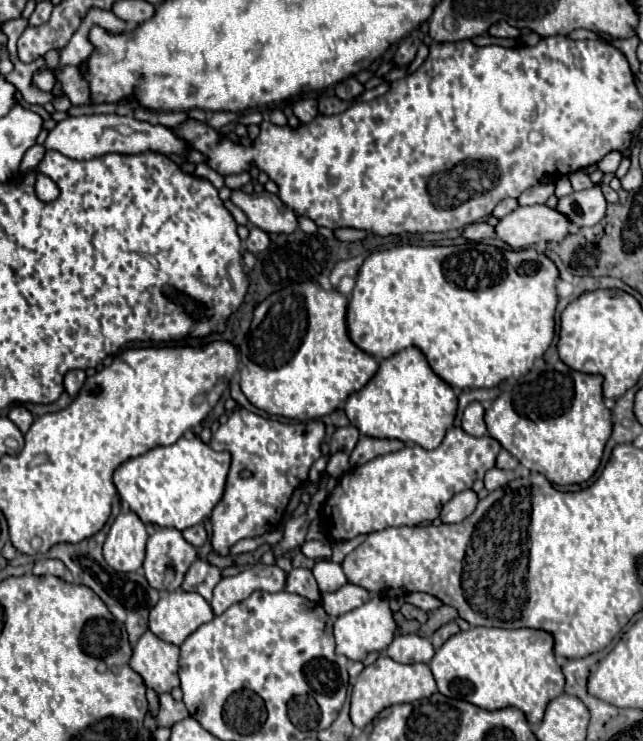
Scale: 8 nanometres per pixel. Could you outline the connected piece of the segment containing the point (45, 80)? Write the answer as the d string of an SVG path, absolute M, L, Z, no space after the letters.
M40 68L32 76L32 84L42 92L52 92L56 86L56 76L52 68Z

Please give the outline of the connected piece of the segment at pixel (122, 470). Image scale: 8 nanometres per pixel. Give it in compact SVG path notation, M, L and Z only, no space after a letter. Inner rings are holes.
M189 431L170 446L156 446L142 456L122 462L114 472L114 486L120 498L144 524L186 530L210 516L222 498L230 454L216 452Z

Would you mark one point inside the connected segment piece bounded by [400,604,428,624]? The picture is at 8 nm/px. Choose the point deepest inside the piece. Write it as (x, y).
(411, 612)

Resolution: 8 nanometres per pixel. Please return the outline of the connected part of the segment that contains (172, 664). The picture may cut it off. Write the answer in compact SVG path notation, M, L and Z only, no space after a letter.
M146 630L134 646L130 668L138 672L148 688L156 694L170 692L180 684L178 680L178 646L160 640Z

